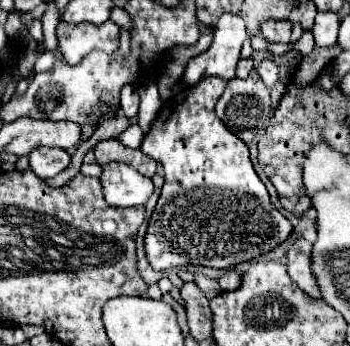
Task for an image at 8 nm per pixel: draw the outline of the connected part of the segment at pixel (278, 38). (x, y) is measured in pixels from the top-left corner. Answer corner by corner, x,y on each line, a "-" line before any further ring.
265,20
261,24
261,36
269,42
289,44
291,38
291,22
289,20

